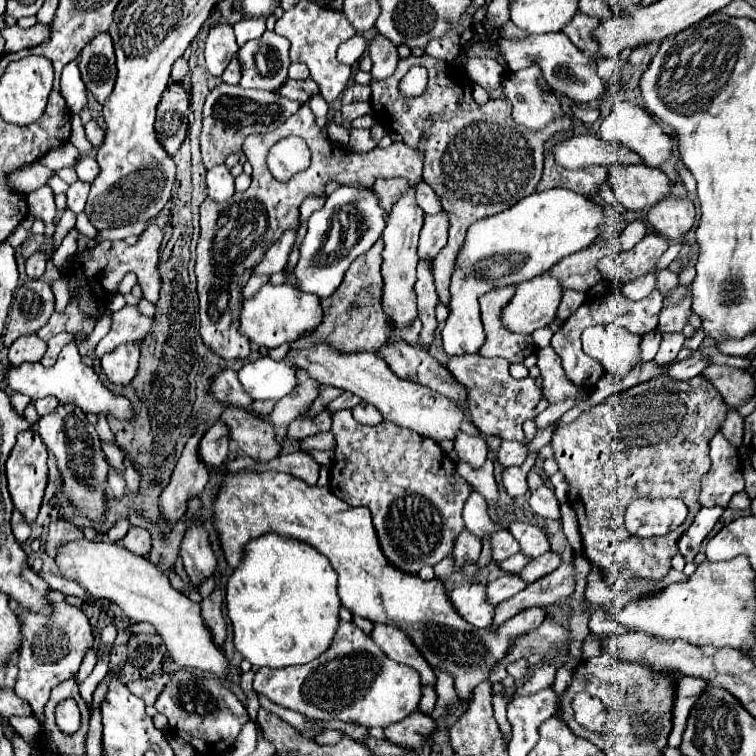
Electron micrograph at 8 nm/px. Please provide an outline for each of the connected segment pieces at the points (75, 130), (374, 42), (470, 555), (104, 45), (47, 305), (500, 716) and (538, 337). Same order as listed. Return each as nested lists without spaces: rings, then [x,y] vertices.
[[[72,114],[72,136],[70,136],[70,142],[80,150],[82,156],[88,156],[88,154],[96,152],[96,148],[86,138],[84,124],[82,124],[82,120],[80,120],[78,114]]]
[[[376,34],[372,40],[370,40],[370,46],[368,46],[368,54],[372,58],[372,78],[374,80],[386,80],[394,74],[396,70],[396,64],[398,64],[398,50],[396,46],[388,40],[388,38],[382,38],[382,34]]]
[[[468,528],[458,536],[454,544],[454,558],[456,558],[456,568],[460,568],[464,562],[476,562],[482,550],[482,540],[474,536]]]
[[[100,32],[90,44],[84,46],[78,66],[86,88],[98,102],[106,102],[116,80],[116,58],[108,32]]]
[[[40,280],[24,282],[14,292],[4,344],[10,346],[18,336],[34,334],[50,320],[52,312],[54,312],[54,294],[50,284]]]
[[[512,694],[497,695],[492,697],[494,718],[499,724],[500,730],[502,731],[506,741],[508,742],[510,742],[510,739],[512,737],[512,729],[511,724],[506,717],[506,710],[511,699]]]
[[[540,328],[540,330],[536,330],[536,332],[532,334],[532,338],[534,338],[536,348],[544,348],[544,346],[548,346],[548,344],[550,344],[552,330],[550,330],[550,328]]]

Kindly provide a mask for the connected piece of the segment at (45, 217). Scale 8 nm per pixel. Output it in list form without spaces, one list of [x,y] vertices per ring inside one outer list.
[[[42,186],[26,196],[30,214],[38,220],[44,222],[46,226],[46,236],[54,234],[54,192],[50,186]]]

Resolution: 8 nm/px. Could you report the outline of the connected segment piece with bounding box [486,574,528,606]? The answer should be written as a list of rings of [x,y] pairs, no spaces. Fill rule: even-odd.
[[[506,574],[502,578],[492,580],[490,584],[486,584],[486,592],[488,592],[488,600],[496,606],[502,600],[508,600],[510,596],[514,596],[516,592],[524,590],[528,584],[522,582],[522,578],[518,578],[518,574]]]

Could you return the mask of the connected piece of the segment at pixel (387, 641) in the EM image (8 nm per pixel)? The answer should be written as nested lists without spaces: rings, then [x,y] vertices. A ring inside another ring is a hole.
[[[376,624],[374,630],[372,630],[372,640],[382,648],[382,652],[388,658],[414,668],[420,674],[422,686],[436,686],[434,670],[428,666],[428,662],[424,662],[424,658],[414,648],[414,644],[406,638],[404,632],[400,632],[394,626]]]

